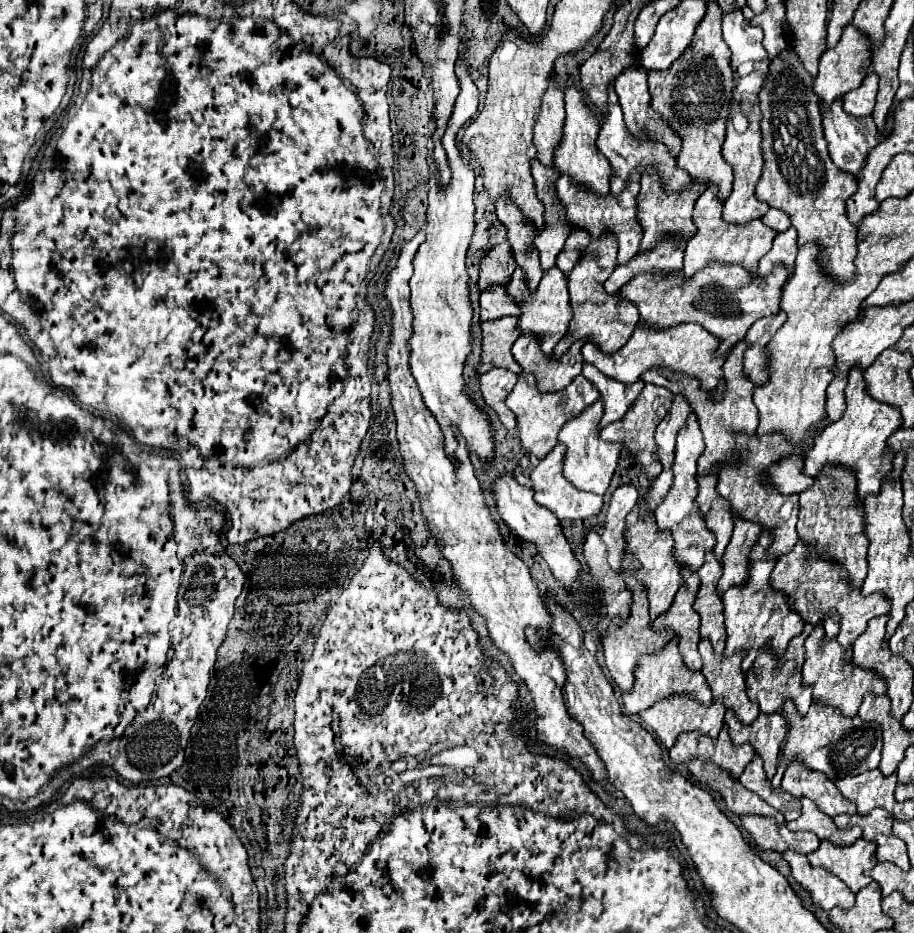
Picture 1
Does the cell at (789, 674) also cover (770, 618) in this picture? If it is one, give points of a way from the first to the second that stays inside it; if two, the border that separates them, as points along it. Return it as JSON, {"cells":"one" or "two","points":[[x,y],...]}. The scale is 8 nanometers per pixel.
{"cells":"two","points":[[756,660],[762,649],[770,649],[777,657],[784,656],[785,648],[788,648],[790,641],[794,637],[800,635],[803,628]]}

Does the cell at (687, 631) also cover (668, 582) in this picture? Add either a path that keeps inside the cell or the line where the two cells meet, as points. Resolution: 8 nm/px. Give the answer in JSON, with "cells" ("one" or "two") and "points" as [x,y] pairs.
{"cells":"two","points":[[654,622],[672,606],[678,589],[680,589],[681,584],[684,584],[685,579],[681,576],[682,569]]}

